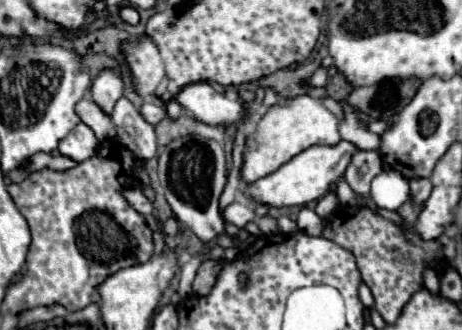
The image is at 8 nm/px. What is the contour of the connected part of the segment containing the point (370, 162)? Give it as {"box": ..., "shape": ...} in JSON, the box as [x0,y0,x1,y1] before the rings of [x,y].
{"box":[344,150,383,214],"shape":[[[359,150],[352,156],[344,176],[351,190],[361,198],[361,202],[373,214],[379,214],[379,210],[377,210],[377,204],[369,196],[369,184],[381,170],[383,170],[383,162],[379,158],[379,152]]]}

